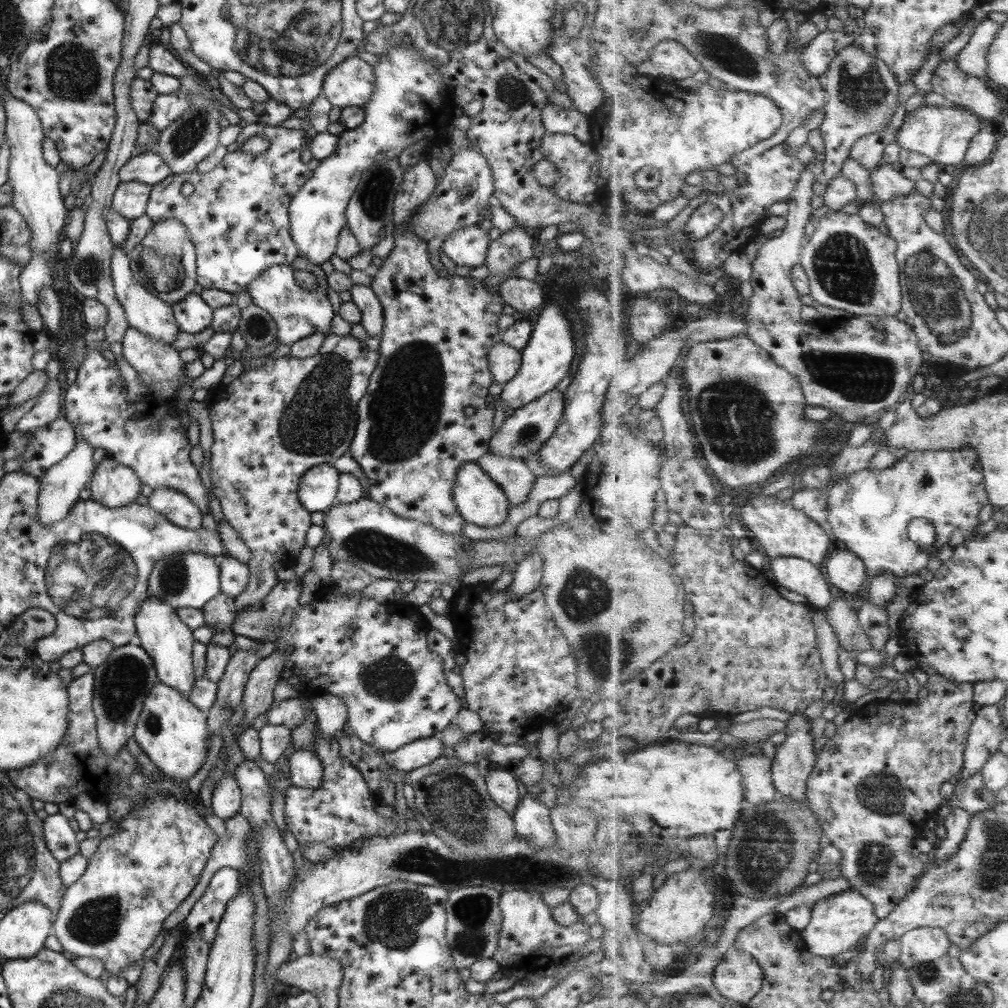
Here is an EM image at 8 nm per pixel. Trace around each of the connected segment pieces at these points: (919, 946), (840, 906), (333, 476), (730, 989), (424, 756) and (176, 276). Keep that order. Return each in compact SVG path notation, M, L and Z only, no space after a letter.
M916 928L900 939L899 962L905 967L930 963L947 955L952 940L944 928Z
M850 889L816 902L812 906L810 922L801 934L805 937L810 952L821 957L835 957L843 952L858 949L880 919L873 901L859 891Z
M330 464L312 466L299 479L298 502L309 513L325 512L333 505L340 473Z
M729 951L717 966L714 984L719 993L729 1002L745 1006L762 990L764 970L753 956L744 951Z
M439 735L404 744L393 752L381 753L388 766L402 772L419 770L442 756L442 743Z
M171 217L151 225L144 239L129 252L129 261L136 281L169 306L191 293L195 286L196 250L186 228Z

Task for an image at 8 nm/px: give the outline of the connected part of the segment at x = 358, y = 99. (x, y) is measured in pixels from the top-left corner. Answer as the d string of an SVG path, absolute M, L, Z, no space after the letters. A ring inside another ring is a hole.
M347 58L327 72L322 82L322 95L337 108L362 107L375 85L373 67L359 58Z

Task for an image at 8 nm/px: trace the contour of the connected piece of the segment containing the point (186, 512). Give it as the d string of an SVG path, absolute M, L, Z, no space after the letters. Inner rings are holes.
M153 489L147 505L169 523L187 530L200 528L202 516L183 493L173 489Z

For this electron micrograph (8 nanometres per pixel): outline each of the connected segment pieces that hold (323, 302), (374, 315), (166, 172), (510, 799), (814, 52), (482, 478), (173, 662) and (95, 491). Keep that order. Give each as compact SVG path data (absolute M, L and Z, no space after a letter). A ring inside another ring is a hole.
M295 257L291 264L275 264L266 268L256 280L247 284L244 291L249 294L251 302L269 313L269 316L276 324L276 339L281 344L293 344L305 336L323 332L329 334L329 323L335 315L331 309L331 304L327 299L327 281L323 270L318 264L310 263L305 257ZM293 268L295 270L305 270L311 272L318 282L317 292L309 293L307 290L299 288L293 279Z
M352 284L349 289L350 301L355 304L361 313L360 321L368 336L380 335L382 327L382 308L377 297L367 286Z
M152 150L139 152L118 170L120 182L136 180L141 184L153 186L171 175L170 168Z
M484 769L483 775L491 800L511 815L523 794L518 779L513 773L505 770Z
M843 31L821 32L809 45L805 46L803 66L809 74L824 79L833 60L847 46L853 45L856 38L851 38Z
M468 462L459 467L457 475L455 475L455 485L451 491L453 504L457 510L457 514L465 523L476 525L477 527L493 527L502 524L507 517L509 502L501 488L493 482L492 478L485 475L481 471L481 467L477 463Z
M146 598L137 607L133 619L136 636L135 642L150 656L158 682L176 690L181 696L188 699L194 685L194 672L192 667L192 630L181 623L175 615L175 610L167 606L162 600Z
M109 456L95 466L87 485L91 501L111 509L135 503L140 494L139 487L140 481L135 473Z

